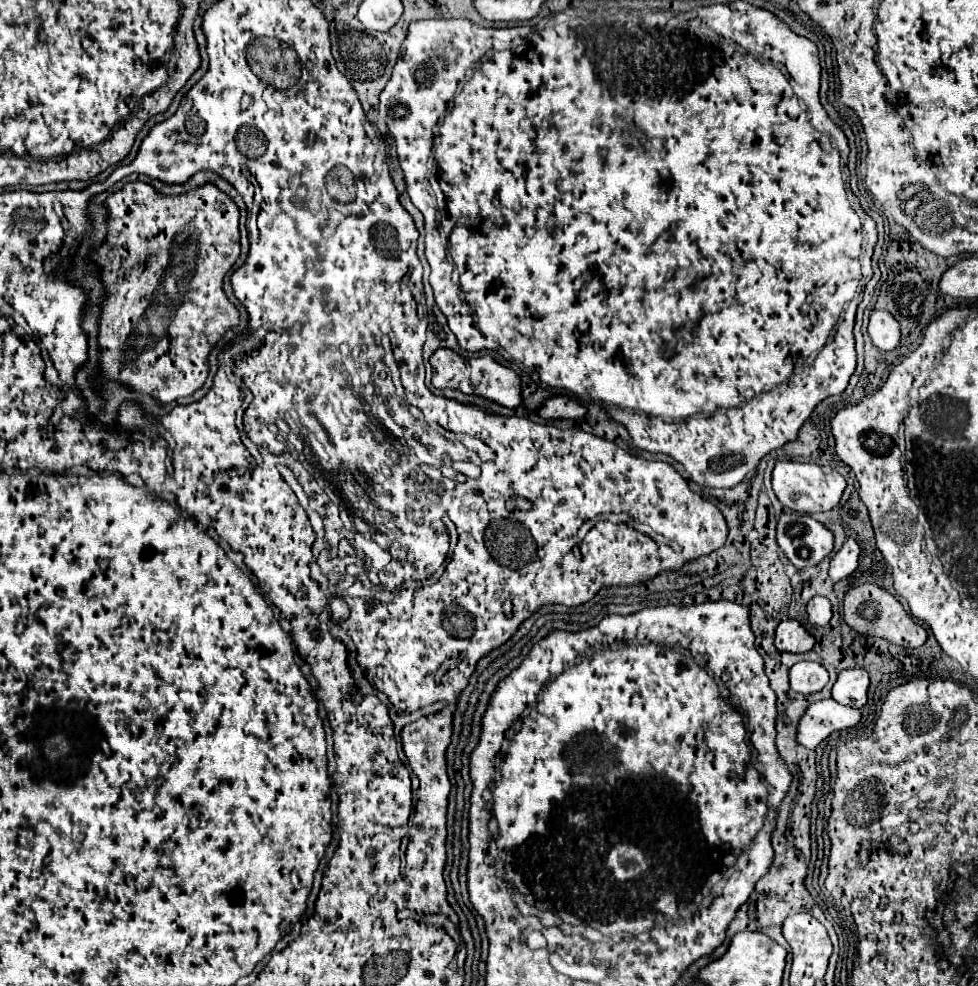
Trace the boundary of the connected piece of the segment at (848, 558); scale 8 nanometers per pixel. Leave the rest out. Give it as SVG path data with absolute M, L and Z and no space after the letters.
M847 538L847 542L843 544L843 548L839 552L835 552L833 560L831 560L831 568L829 568L829 576L833 582L841 582L843 578L851 576L857 566L859 566L859 546L853 538Z

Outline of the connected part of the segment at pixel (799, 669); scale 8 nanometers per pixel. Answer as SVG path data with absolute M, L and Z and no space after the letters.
M797 662L789 670L789 684L799 694L815 694L829 680L827 670L819 662Z

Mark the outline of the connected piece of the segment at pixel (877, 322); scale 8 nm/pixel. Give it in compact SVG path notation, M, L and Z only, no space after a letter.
M873 310L871 318L869 318L869 328L867 328L873 346L879 352L893 352L899 342L901 342L901 334L899 334L899 324L897 320L885 312L885 310Z

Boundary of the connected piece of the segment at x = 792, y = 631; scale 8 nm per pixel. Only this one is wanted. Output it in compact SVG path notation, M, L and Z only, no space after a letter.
M783 620L775 630L775 646L783 652L803 654L813 650L815 638L797 622L797 620Z

